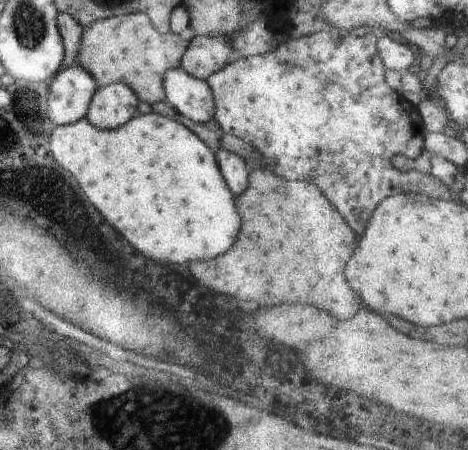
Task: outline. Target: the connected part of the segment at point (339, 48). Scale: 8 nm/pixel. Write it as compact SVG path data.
M330 26L316 34L288 39L280 43L274 52L264 56L234 56L222 70L211 74L206 82L214 95L214 119L223 132L246 140L262 154L268 170L276 174L282 172L278 176L316 184L332 206L344 216L348 226L360 236L374 208L386 196L416 192L445 201L452 198L451 188L434 175L417 169L398 172L392 166L392 158L396 154L412 160L420 156L426 130L417 107L386 84L385 70L378 54L377 38L370 27L347 31Z

